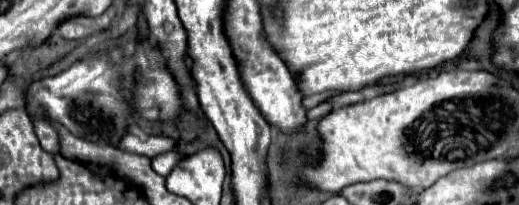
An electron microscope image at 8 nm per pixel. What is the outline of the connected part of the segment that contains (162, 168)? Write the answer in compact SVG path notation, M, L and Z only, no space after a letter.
M172 150L172 152L166 152L166 154L160 154L160 156L152 158L152 168L154 168L160 176L166 176L182 158L184 158L184 156L182 156L180 152Z

